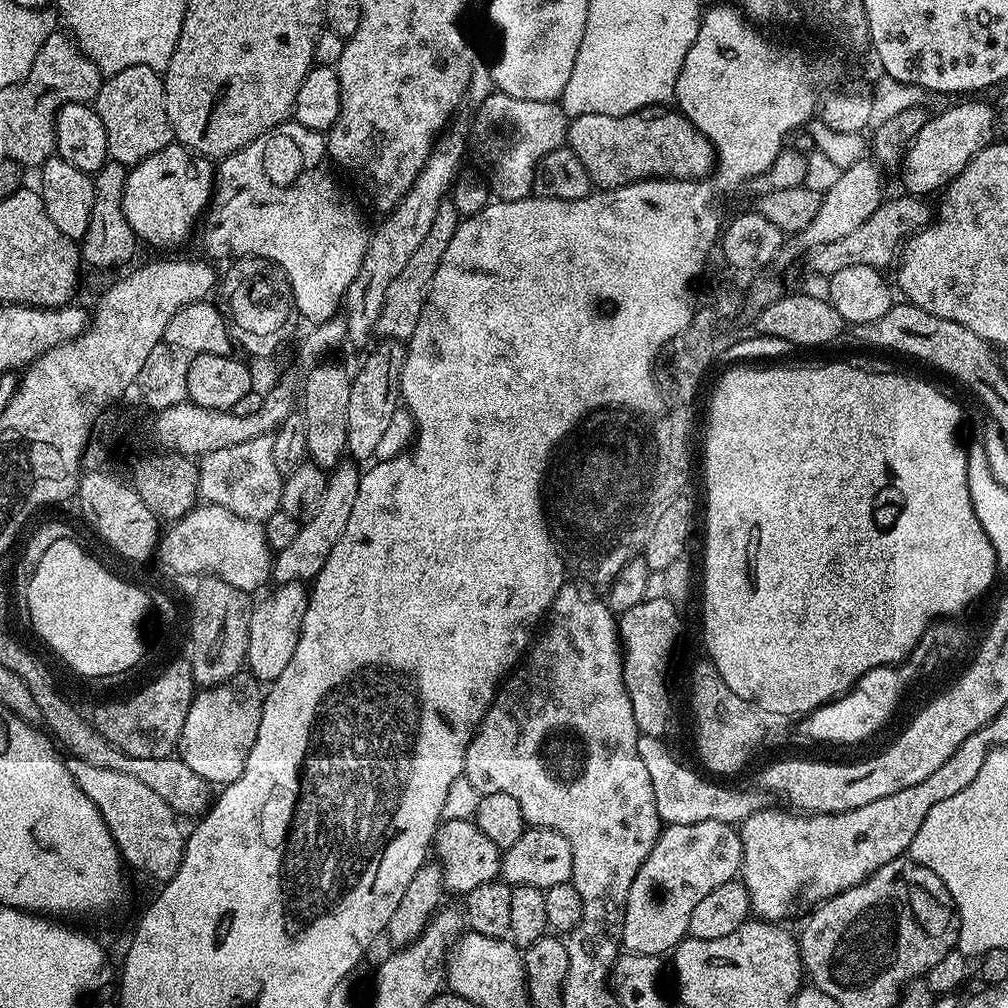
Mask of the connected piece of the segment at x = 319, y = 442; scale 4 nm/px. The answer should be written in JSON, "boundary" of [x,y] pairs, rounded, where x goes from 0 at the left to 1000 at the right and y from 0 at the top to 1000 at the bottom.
{"boundary":[[[318,359],[305,368],[304,373],[306,375],[302,381],[300,379],[300,388],[296,393],[296,401],[304,415],[305,455],[319,465],[328,466],[337,459],[339,449],[345,443],[345,439],[343,438],[343,422],[347,415],[347,383],[349,382],[349,373],[339,362],[324,360]]]}

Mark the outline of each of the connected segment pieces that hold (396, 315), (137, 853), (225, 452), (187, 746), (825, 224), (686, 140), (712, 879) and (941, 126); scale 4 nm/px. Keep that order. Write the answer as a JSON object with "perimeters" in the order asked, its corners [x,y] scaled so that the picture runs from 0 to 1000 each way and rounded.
{"perimeters":[[[[447,200],[435,204],[431,224],[427,224],[427,232],[419,236],[415,248],[407,252],[407,260],[403,260],[403,265],[391,275],[391,280],[387,280],[383,296],[379,296],[379,312],[375,312],[373,320],[374,334],[403,339],[411,331],[411,323],[415,323],[415,315],[419,315],[419,308],[423,304],[431,268],[435,268],[438,252],[442,252],[442,244],[446,244],[446,236],[450,236],[450,228],[454,228],[457,217],[455,208]]],[[[68,753],[66,760],[77,784],[97,800],[97,808],[101,808],[124,858],[144,865],[156,875],[173,871],[183,850],[185,825],[179,822],[180,814],[171,801],[161,796],[149,780],[137,776],[137,772],[129,772],[129,768],[117,768],[117,764],[104,764],[101,760],[89,760],[89,756],[73,753]]],[[[270,433],[248,435],[248,438],[236,438],[220,446],[212,446],[197,453],[199,497],[212,502],[224,502],[236,514],[261,518],[268,510],[278,507],[282,472],[272,458]]],[[[249,669],[233,671],[215,683],[195,686],[190,691],[185,716],[181,716],[177,753],[185,756],[185,760],[188,760],[188,764],[192,764],[196,772],[206,775],[207,779],[231,778],[244,760],[252,732],[256,732],[262,692],[259,676]]],[[[860,157],[834,170],[827,185],[814,193],[812,212],[808,212],[804,224],[800,224],[792,232],[792,238],[799,248],[814,246],[816,242],[831,240],[831,236],[839,236],[839,232],[847,232],[847,228],[851,228],[851,224],[855,224],[859,216],[863,216],[873,206],[879,191],[877,177],[871,166],[873,165],[868,160]]],[[[640,109],[620,115],[568,115],[563,125],[563,146],[573,153],[577,165],[581,165],[581,173],[585,173],[588,184],[595,188],[634,179],[697,179],[710,165],[709,147],[683,120],[682,114],[663,110],[667,109]]],[[[720,815],[664,817],[637,855],[619,896],[618,939],[625,944],[658,949],[683,929],[685,907],[704,883],[731,872],[736,855],[734,826]]],[[[960,97],[957,103],[948,103],[945,107],[938,109],[934,115],[926,114],[911,129],[911,137],[896,152],[893,167],[893,179],[897,182],[898,191],[920,195],[920,190],[932,191],[942,180],[954,173],[964,158],[977,147],[985,142],[984,126],[990,123],[990,115],[980,103],[975,103],[972,97]]]]}

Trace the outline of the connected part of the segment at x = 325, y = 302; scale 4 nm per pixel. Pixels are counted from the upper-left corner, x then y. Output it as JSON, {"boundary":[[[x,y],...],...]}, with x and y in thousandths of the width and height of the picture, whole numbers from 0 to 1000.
{"boundary":[[[283,121],[277,123],[274,127],[269,127],[267,131],[260,133],[252,141],[248,141],[248,145],[244,145],[232,153],[221,156],[221,158],[217,160],[217,163],[212,171],[210,193],[207,197],[206,205],[201,211],[200,221],[196,226],[196,234],[198,230],[198,242],[207,250],[205,253],[207,255],[226,254],[225,256],[255,254],[256,256],[264,256],[268,260],[272,260],[284,272],[284,276],[288,280],[288,288],[292,292],[295,311],[297,311],[301,316],[303,313],[308,319],[307,322],[322,321],[325,317],[330,317],[338,309],[341,301],[341,293],[347,284],[347,280],[351,280],[351,275],[355,272],[355,264],[359,264],[359,256],[363,256],[367,230],[366,227],[361,227],[361,218],[357,215],[357,210],[353,207],[352,200],[344,198],[344,196],[341,195],[340,188],[333,184],[333,179],[329,176],[331,167],[327,162],[325,144],[322,136],[318,134],[318,132],[308,129],[299,123]]]}

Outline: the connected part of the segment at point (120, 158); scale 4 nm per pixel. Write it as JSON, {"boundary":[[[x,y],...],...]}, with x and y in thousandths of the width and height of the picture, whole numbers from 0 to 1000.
{"boundary":[[[129,65],[125,69],[117,69],[117,73],[100,82],[93,106],[97,117],[101,117],[101,125],[105,125],[108,156],[121,164],[141,161],[149,157],[149,153],[157,153],[157,149],[172,142],[171,126],[165,117],[163,77],[156,68]]]}

